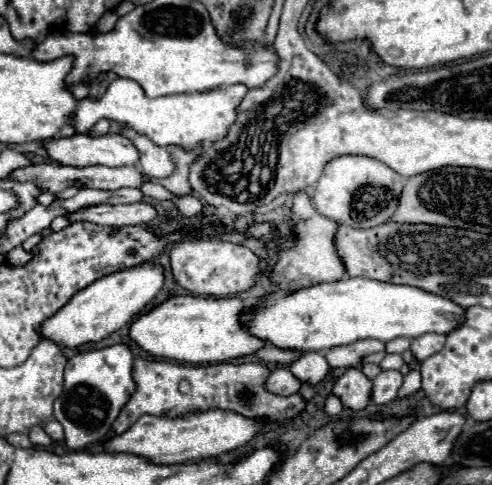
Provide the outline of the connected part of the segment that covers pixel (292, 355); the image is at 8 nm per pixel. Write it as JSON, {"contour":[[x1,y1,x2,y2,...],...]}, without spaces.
{"contour":[[268,343,268,345,264,345,260,351,256,351,254,357,260,359,260,361,264,361,264,363,276,361,276,363,288,365,288,363,292,363,292,361,298,357,298,353,296,353,296,351,284,351,284,349,278,349,278,347,274,347,274,345]]}

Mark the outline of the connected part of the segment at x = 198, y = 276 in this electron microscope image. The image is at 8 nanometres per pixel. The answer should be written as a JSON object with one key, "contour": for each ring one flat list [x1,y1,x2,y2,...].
{"contour":[[216,237,176,243,170,251,170,261,176,283,182,289,202,297,232,297,248,291,254,287,256,275,260,273,260,259,248,247,220,241]]}

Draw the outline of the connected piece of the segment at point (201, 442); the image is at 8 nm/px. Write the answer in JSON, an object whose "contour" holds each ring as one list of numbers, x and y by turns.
{"contour":[[204,411,204,413,190,413,186,417,168,419,168,417,154,417,142,415,128,431,122,435,114,435,104,441,106,451,124,451,132,455,140,455,156,465,176,465,188,463,194,459,210,459,220,457,226,451,238,449,246,445,262,427,260,419,246,419,238,413,230,411]]}

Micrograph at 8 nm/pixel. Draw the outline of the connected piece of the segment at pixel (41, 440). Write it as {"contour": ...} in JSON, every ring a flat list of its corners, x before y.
{"contour":[[40,425,32,427,32,429,28,431,28,437,30,437,30,441,32,441,34,445,48,445,48,443,52,443,52,439,44,433,44,429,42,429]]}

